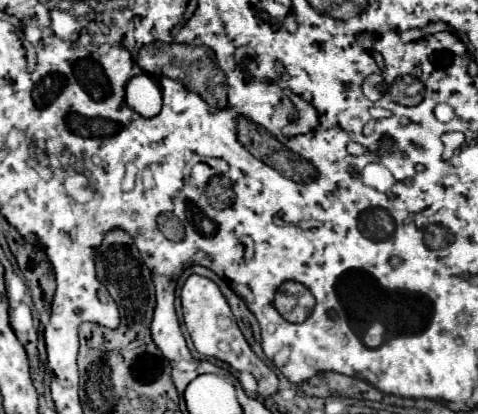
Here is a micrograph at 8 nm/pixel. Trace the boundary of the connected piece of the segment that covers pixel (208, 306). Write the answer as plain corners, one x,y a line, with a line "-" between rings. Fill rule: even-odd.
189,276
183,290
181,290
181,306
183,306
183,320
185,328
193,338
193,344
199,354
211,356
217,360
227,362
237,372
251,372
259,384
259,396
267,398
277,392
279,378
277,374
249,348
243,332
237,326
237,320
227,304
227,300
221,296
221,290
211,280
205,280
203,276

